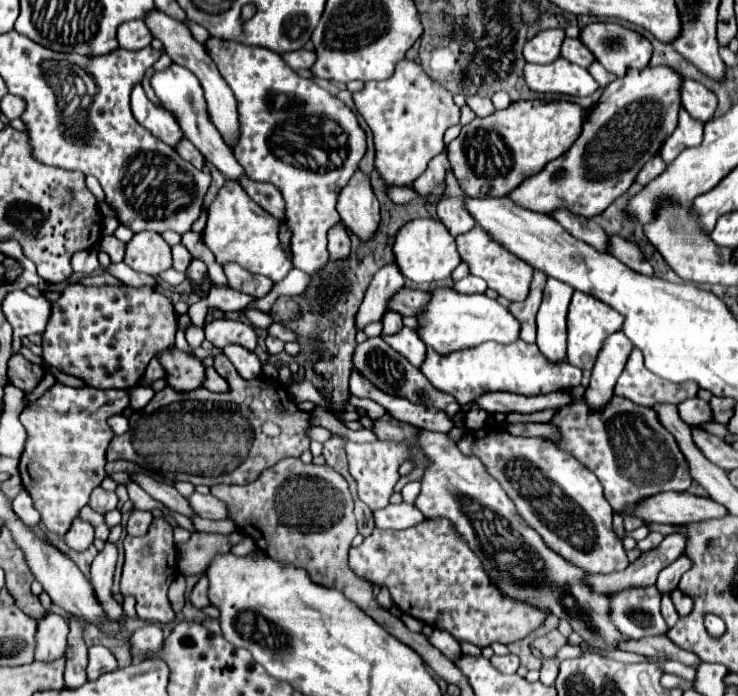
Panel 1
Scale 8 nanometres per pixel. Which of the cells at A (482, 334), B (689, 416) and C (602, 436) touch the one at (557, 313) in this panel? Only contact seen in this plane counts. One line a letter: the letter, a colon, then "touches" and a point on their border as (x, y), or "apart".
A: apart
B: apart
C: apart

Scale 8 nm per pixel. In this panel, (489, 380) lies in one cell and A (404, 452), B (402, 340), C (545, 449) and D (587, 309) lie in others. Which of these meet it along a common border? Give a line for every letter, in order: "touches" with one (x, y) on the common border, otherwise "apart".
A: apart
B: touches (424, 358)
C: apart
D: touches (574, 365)

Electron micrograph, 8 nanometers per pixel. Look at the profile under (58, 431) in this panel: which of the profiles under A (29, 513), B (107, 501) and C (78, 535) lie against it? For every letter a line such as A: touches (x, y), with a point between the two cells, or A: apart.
A: touches (33, 505)
B: touches (92, 492)
C: touches (70, 525)

